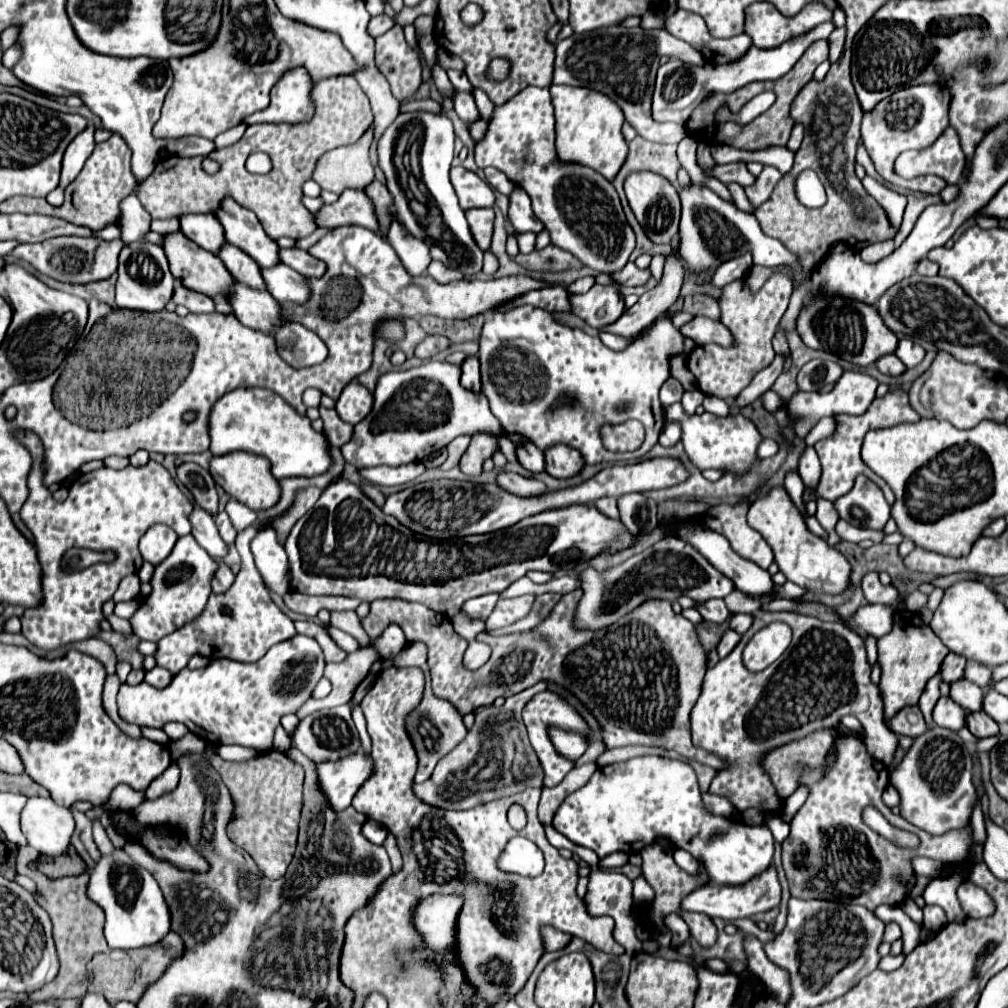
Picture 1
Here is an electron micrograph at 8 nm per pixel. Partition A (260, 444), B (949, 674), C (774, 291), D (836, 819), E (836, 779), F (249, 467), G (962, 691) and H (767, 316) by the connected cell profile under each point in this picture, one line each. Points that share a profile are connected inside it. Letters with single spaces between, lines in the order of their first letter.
A
B
C H
D E
F
G

